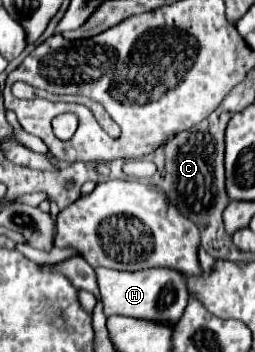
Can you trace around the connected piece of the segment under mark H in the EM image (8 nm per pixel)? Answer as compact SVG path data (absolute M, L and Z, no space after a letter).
M96 268L96 276L98 276L98 286L104 300L106 316L120 314L120 316L132 316L132 318L174 322L174 320L180 320L188 304L186 276L170 268L150 268L140 272L118 272L108 268Z

